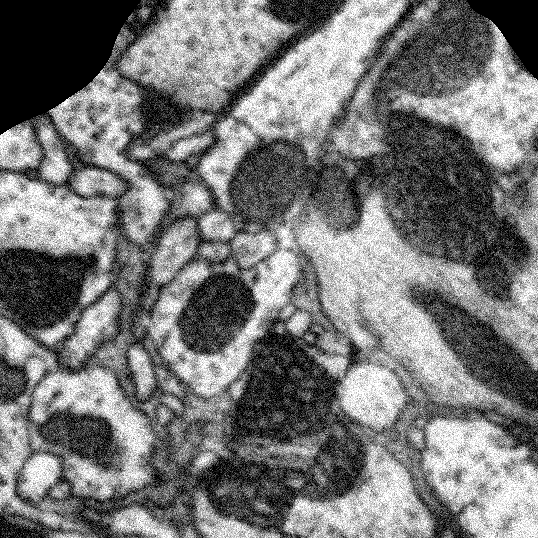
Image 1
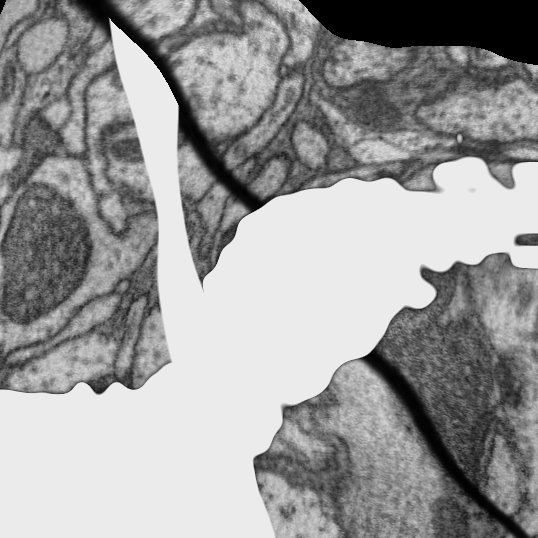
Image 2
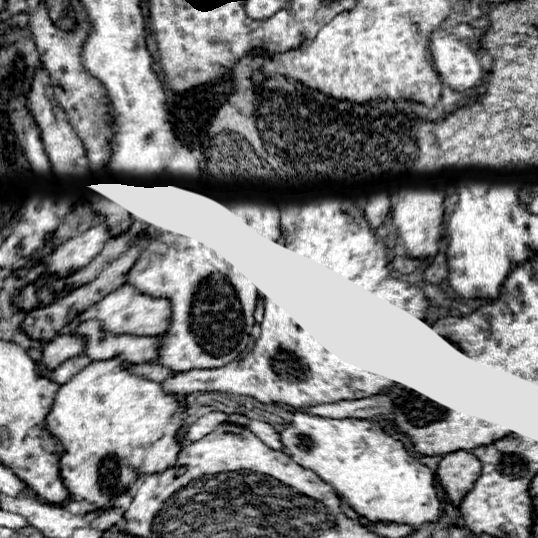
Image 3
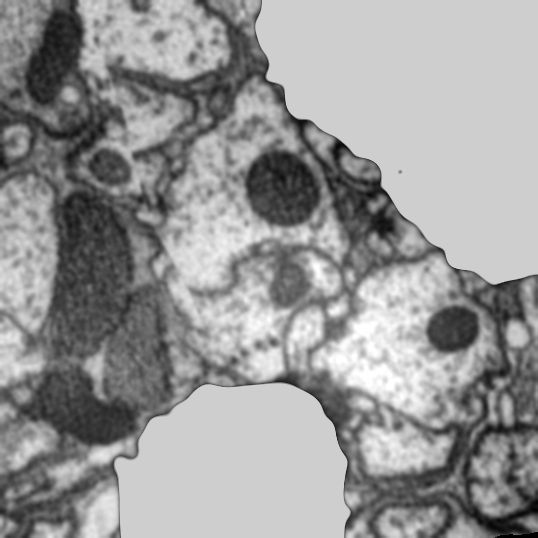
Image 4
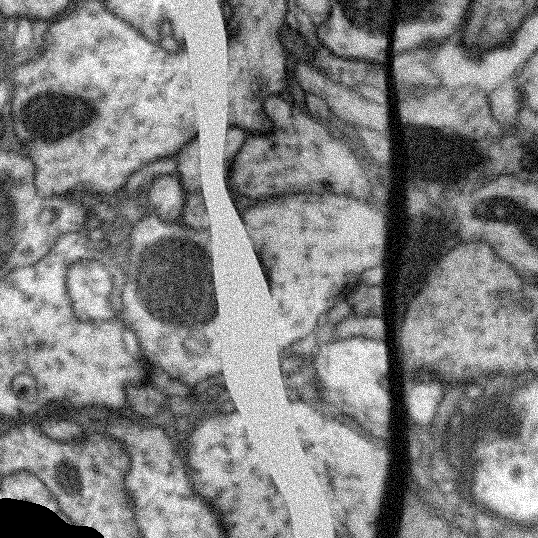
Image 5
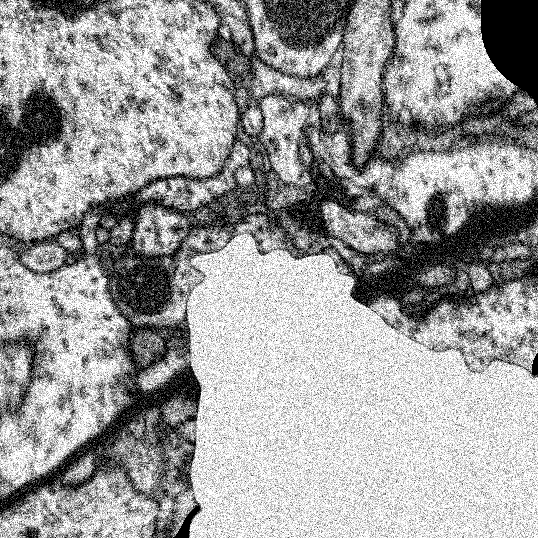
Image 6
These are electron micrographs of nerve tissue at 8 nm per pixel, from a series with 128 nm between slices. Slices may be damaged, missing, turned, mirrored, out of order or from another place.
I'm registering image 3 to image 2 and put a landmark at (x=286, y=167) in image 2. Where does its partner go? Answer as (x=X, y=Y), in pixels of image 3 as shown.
(x=79, y=297)

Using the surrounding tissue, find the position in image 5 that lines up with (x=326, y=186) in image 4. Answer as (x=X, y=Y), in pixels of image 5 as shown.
(x=130, y=270)

